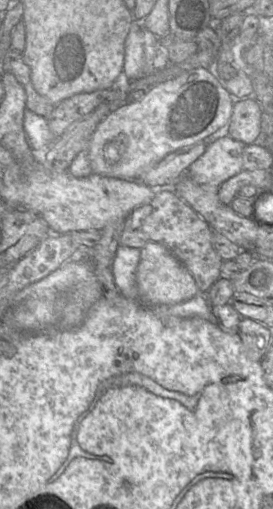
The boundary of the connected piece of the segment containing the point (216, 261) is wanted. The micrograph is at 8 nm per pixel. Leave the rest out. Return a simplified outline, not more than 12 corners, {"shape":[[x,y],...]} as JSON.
{"shape":[[172,187],[125,219],[120,244],[164,245],[205,293],[223,260]]}

